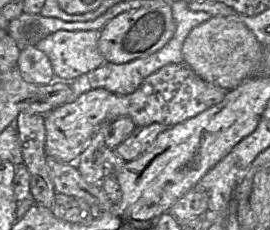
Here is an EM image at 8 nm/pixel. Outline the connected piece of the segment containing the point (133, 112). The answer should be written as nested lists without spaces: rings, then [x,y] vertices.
[[[184,62],[169,64],[149,75],[131,94],[118,95],[104,88],[85,92],[76,100],[62,104],[44,116],[45,154],[61,163],[76,163],[86,145],[102,124],[129,117],[136,127],[153,123],[167,127],[182,123],[220,103],[228,90],[204,81]]]

